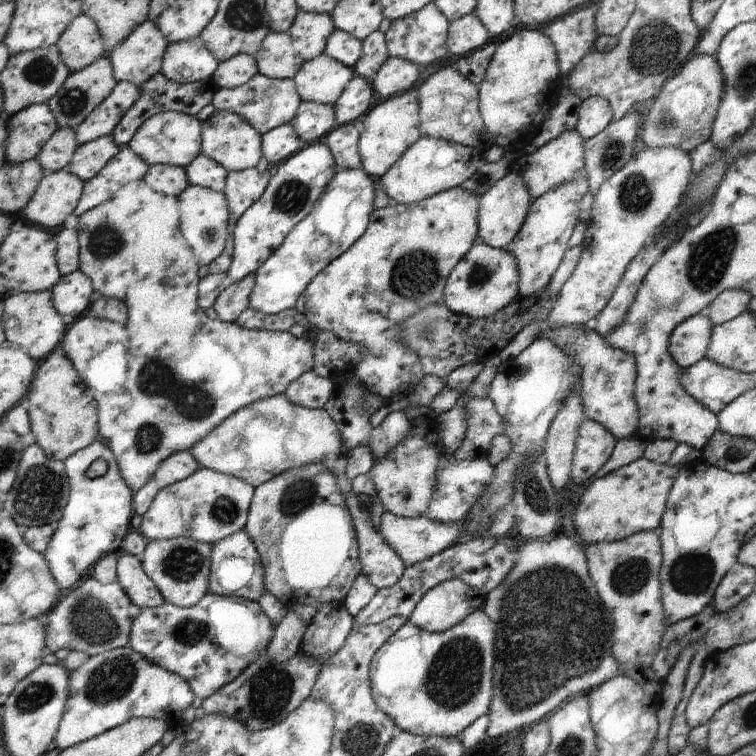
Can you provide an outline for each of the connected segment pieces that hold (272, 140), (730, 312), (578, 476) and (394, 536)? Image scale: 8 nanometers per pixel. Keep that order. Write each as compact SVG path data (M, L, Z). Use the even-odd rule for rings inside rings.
M292 124L278 126L262 135L262 155L271 165L278 166L286 159L309 146L294 131Z
M742 289L721 292L706 308L706 316L713 326L728 322L748 310L751 298L751 294Z
M585 418L577 432L571 468L572 482L583 487L608 462L617 441L599 422Z
M385 511L382 515L378 530L406 567L440 554L458 543L466 542L466 538L468 538L464 521L441 523L428 518L426 515L414 518L399 517L390 511Z

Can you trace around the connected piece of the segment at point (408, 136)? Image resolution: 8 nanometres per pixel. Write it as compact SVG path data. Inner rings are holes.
M404 91L392 95L382 104L373 106L364 113L364 130L359 133L359 155L363 169L377 181L399 160L401 154L423 135L419 127L419 106L415 92Z

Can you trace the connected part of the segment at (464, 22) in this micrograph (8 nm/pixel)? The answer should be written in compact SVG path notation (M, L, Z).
M474 13L450 22L446 46L454 56L466 56L482 48L492 35Z

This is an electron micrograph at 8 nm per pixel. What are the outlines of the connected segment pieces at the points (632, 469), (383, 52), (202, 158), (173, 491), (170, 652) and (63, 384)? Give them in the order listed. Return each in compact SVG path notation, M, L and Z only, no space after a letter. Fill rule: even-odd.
M645 457L597 478L579 496L573 522L588 545L619 541L636 533L658 530L677 475L674 465L656 463Z
M374 31L362 41L362 54L353 68L361 77L371 82L377 70L388 60L389 52L385 33Z
M201 153L186 169L189 185L224 192L228 171Z
M201 467L182 481L158 492L150 509L142 516L142 535L158 539L190 538L214 545L216 542L243 531L255 488L248 482Z
M209 593L195 606L181 608L165 603L156 608L142 609L142 612L132 620L128 647L152 664L180 676L190 686L195 697L204 701L210 694L235 680L246 666L250 666L254 658L267 649L274 634L275 628L272 622L257 601L236 600L232 595L218 596ZM238 624L240 630L250 630L252 626L252 638L254 638L252 650L256 650L256 654L252 654L250 650L248 654L238 656L218 642L226 640L222 636L232 636Z
M59 349L40 362L28 390L27 399L27 412L32 428L30 440L37 443L51 460L63 462L98 439L99 415L96 400L74 369L72 362Z

